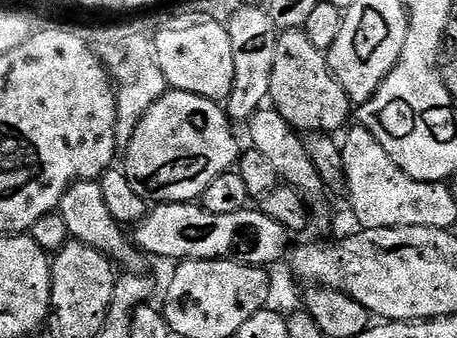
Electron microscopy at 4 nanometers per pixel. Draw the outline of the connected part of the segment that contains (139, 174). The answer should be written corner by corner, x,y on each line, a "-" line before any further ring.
168,89
167,94
161,96
161,100
157,100
157,104
153,104
153,108
149,108
149,112
145,112
141,124
137,124
137,132
133,132
129,144
125,147
127,159
123,163
121,162
121,166
126,173
129,184
133,184
133,192
137,192
137,196
147,199
148,203
151,204
162,204
165,202
194,203
196,200
202,199
205,188
209,188
209,184
213,184
213,180
217,180
217,176
221,176
226,170
232,169
238,163
241,145
239,146
238,140
235,139
234,129
236,130
236,127
231,119
227,117
227,111
220,103
214,102
211,98
202,98
189,92

